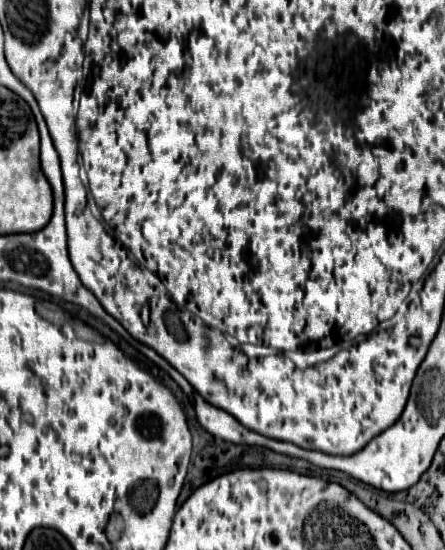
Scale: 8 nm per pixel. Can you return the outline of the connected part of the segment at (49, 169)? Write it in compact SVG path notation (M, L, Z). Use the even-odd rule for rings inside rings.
M41 136L41 168L53 188L53 196L55 196L55 216L63 214L63 176L61 176L61 164L59 164L59 154L53 146L51 136Z

